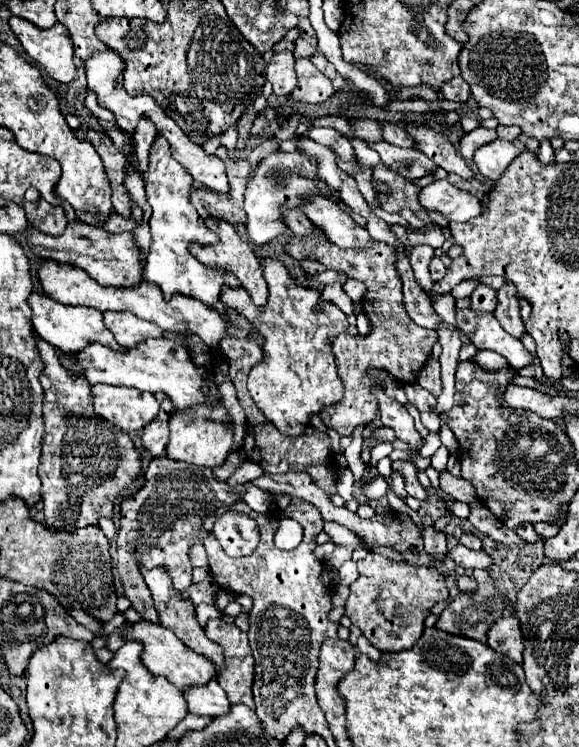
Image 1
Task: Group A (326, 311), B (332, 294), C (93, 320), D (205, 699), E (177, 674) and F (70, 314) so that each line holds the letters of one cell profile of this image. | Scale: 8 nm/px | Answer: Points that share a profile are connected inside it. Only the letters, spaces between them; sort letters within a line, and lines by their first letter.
A
B
C F
D
E

